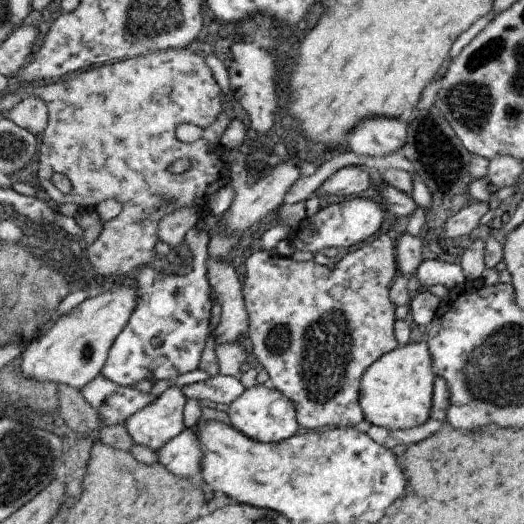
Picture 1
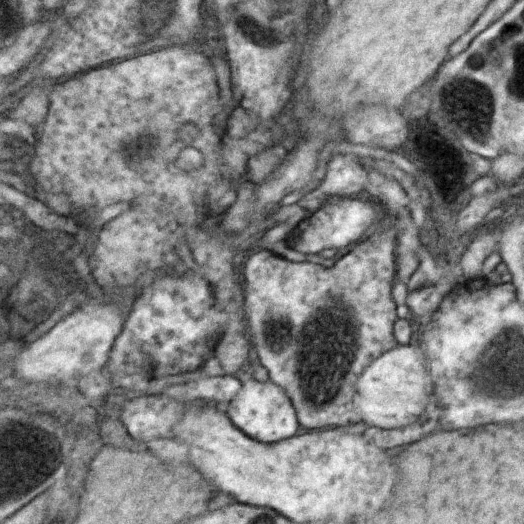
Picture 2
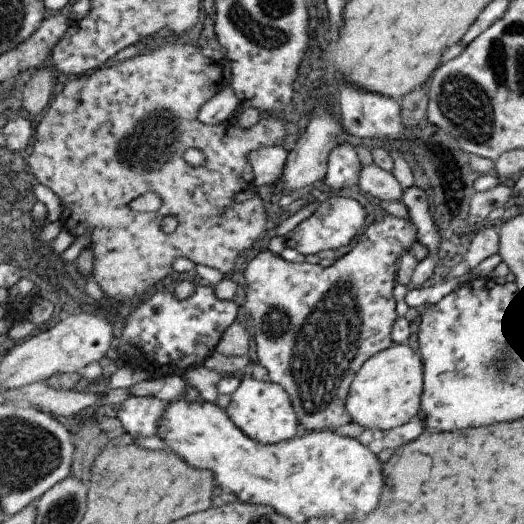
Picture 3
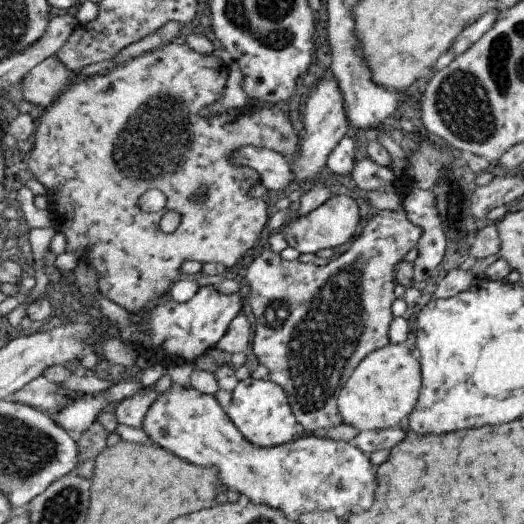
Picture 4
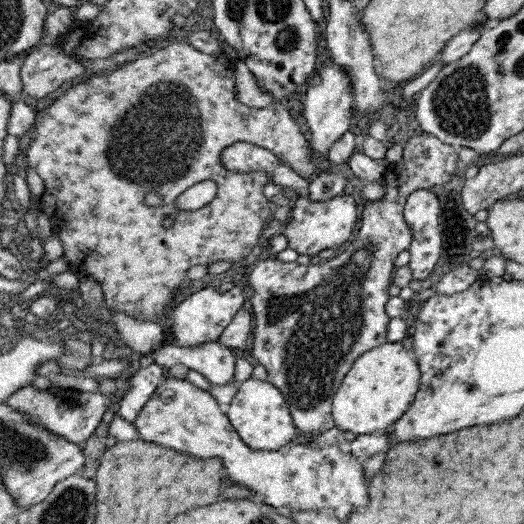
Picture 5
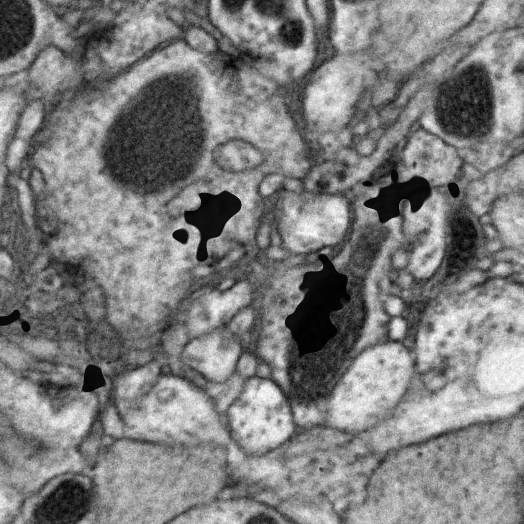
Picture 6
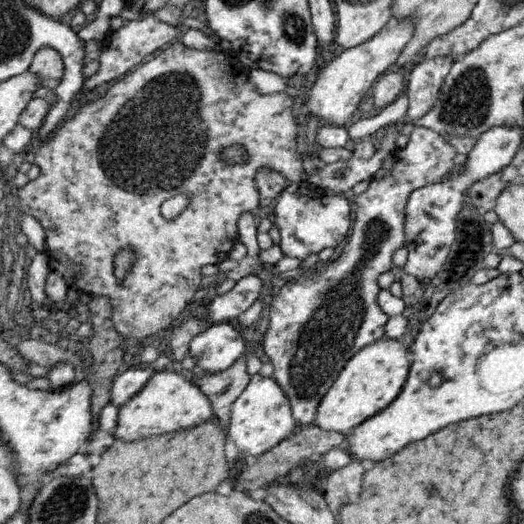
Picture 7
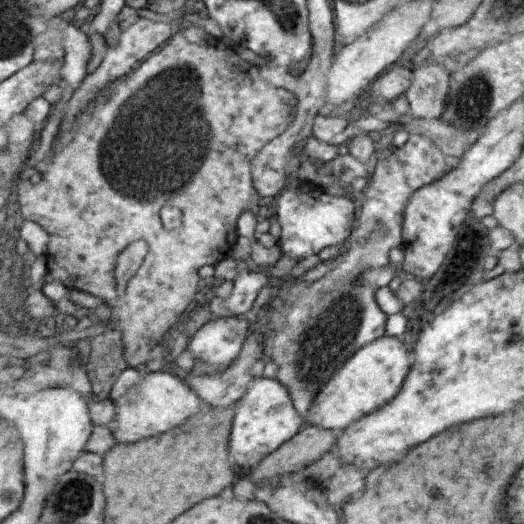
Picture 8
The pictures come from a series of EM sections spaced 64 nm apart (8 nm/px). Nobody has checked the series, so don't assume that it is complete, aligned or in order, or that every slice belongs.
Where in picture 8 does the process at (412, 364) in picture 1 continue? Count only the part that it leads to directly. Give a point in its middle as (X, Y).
(370, 380)

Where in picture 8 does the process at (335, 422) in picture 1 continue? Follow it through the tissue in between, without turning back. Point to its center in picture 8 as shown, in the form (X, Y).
(336, 316)

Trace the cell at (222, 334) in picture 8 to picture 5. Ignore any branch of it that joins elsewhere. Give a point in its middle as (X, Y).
(218, 362)

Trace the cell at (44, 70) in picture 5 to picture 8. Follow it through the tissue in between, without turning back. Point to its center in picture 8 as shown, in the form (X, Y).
(50, 46)

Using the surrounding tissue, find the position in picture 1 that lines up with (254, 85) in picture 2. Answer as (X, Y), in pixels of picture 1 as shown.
(254, 85)

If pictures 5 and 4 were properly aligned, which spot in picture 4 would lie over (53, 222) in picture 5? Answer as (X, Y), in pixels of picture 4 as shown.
(53, 224)

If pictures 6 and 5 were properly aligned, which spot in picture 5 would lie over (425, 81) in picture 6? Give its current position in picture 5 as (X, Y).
(424, 80)

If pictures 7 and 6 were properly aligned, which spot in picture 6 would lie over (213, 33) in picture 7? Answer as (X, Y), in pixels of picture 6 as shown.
(214, 29)

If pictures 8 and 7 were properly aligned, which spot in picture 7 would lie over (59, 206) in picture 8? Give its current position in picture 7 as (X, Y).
(58, 200)

